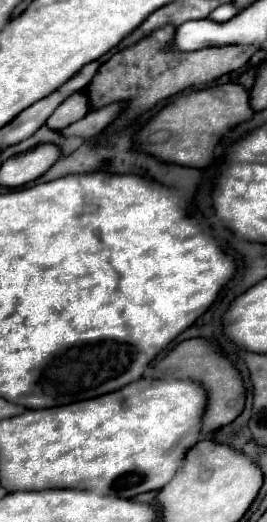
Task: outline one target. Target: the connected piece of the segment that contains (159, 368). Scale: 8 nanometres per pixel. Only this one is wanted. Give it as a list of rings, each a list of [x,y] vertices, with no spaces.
[[[188,339],[178,343],[164,359],[160,359],[152,369],[148,369],[146,377],[154,377],[154,379],[180,379],[180,381],[190,381],[190,383],[202,383],[202,387],[206,389],[208,401],[206,401],[206,409],[202,415],[202,435],[208,435],[228,423],[232,423],[244,409],[244,385],[242,379],[238,375],[238,371],[234,369],[234,365],[214,353],[214,349],[204,341],[204,339]]]

